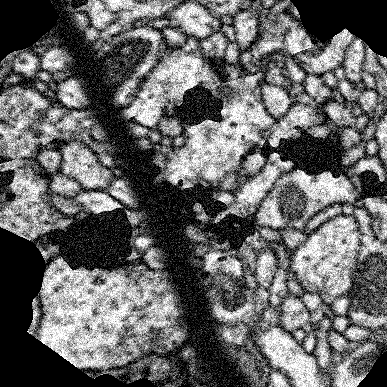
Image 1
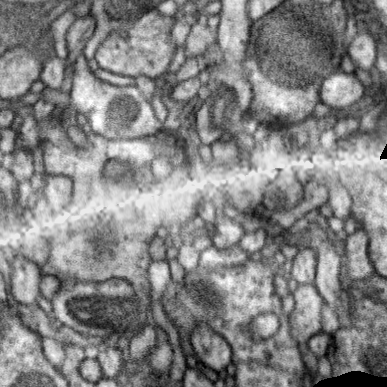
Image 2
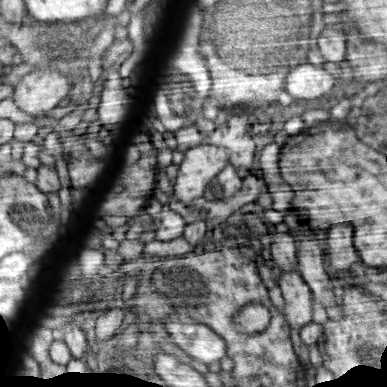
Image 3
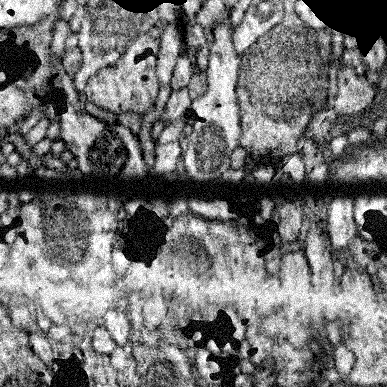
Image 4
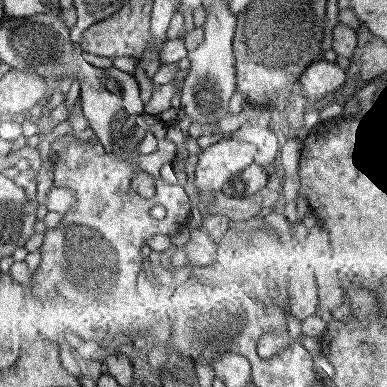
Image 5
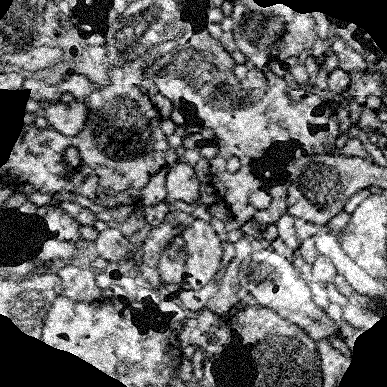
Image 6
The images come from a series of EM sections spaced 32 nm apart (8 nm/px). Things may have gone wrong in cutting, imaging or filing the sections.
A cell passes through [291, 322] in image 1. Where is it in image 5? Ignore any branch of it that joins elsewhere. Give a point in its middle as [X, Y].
[175, 30]

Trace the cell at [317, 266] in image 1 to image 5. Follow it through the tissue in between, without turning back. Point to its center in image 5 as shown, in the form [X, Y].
[126, 34]

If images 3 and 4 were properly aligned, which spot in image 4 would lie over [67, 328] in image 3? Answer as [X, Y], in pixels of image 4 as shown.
[113, 315]

